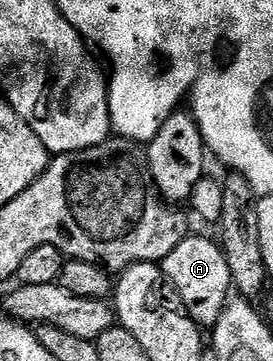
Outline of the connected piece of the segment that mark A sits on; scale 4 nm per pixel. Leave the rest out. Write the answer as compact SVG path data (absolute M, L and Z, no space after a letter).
M187 234L160 262L162 275L169 287L178 295L177 303L187 316L198 323L203 330L213 329L215 322L224 314L226 305L232 300L232 274L228 270L228 258L224 258L222 245L217 239L209 240L206 236Z

